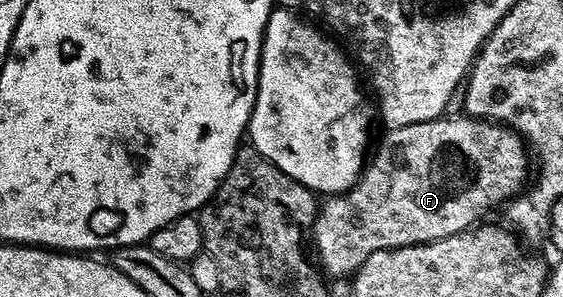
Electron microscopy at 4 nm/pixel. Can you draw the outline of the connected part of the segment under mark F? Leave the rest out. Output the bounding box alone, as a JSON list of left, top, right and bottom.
[312,117,532,280]

